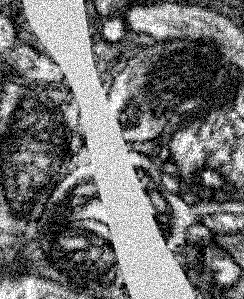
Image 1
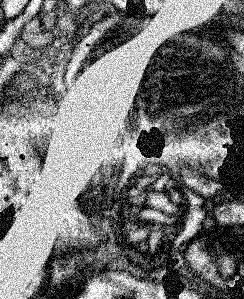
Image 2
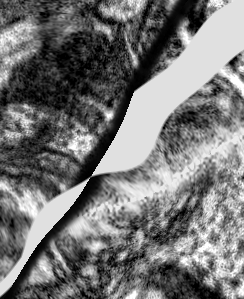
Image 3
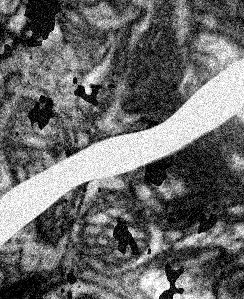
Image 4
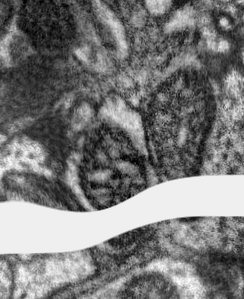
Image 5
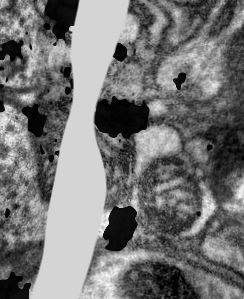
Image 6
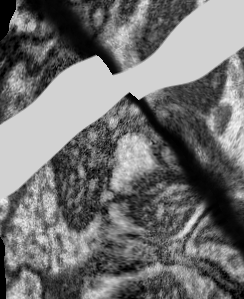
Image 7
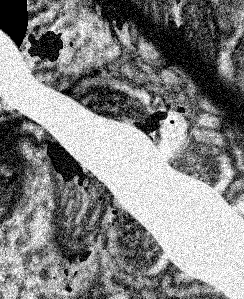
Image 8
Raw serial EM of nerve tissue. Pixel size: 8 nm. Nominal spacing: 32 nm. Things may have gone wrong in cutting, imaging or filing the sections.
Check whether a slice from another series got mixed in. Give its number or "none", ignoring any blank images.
none

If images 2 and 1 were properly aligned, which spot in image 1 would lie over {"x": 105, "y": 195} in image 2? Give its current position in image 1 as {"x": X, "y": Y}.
{"x": 37, "y": 206}

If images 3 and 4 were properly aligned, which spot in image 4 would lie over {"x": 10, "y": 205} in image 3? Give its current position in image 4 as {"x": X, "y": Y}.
{"x": 230, "y": 242}

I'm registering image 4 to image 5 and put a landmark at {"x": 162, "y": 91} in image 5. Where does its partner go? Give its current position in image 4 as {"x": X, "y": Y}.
{"x": 55, "y": 123}

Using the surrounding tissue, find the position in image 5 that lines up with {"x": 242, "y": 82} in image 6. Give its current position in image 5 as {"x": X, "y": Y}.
{"x": 53, "y": 50}

